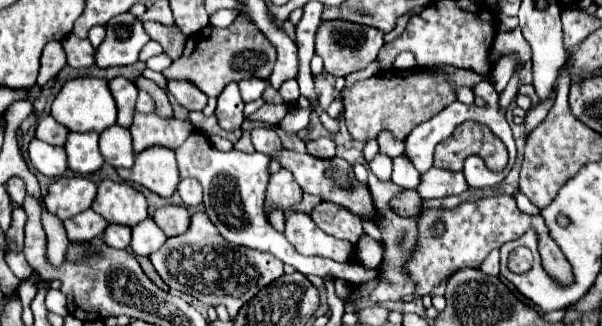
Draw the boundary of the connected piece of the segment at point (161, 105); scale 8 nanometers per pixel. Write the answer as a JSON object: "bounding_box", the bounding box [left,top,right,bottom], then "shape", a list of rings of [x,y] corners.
{"bounding_box":[135,77,173,119],"shape":[[[137,77],[135,85],[145,89],[153,97],[153,101],[155,101],[155,115],[157,117],[163,117],[163,119],[171,119],[173,117],[173,109],[171,109],[171,103],[169,103],[165,91],[159,91],[159,87],[155,83],[151,83],[149,79],[145,79],[145,77]]]}

